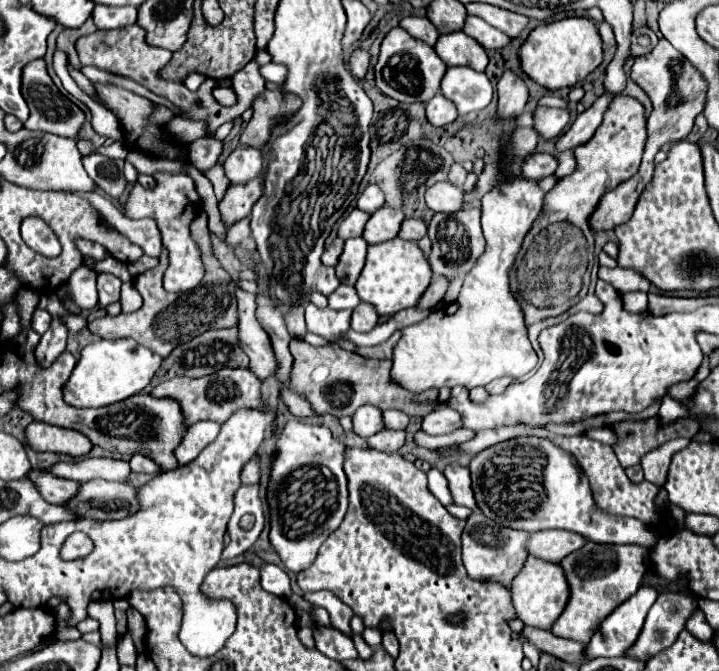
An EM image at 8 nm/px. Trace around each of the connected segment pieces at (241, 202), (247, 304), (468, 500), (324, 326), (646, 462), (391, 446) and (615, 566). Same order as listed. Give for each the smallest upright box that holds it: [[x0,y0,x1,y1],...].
[[219,176,261,228],[235,290,277,380],[445,464,477,510],[305,304,357,352],[641,438,689,486],[369,430,405,452],[551,542,649,644]]

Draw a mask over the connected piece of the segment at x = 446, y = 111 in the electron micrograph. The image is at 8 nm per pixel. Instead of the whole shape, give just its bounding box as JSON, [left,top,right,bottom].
[427,94,457,126]

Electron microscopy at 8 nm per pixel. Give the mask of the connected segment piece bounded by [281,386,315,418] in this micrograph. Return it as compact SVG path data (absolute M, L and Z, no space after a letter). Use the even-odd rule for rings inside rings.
M287 386L283 388L283 392L281 392L281 396L283 396L283 400L285 400L285 404L289 406L289 410L295 414L295 416L313 416L315 412L311 410L311 406L307 406L307 402L303 400L303 398L299 398L297 394L293 394Z

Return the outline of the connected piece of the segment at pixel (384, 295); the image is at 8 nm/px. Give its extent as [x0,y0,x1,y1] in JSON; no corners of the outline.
[355,238,433,316]

